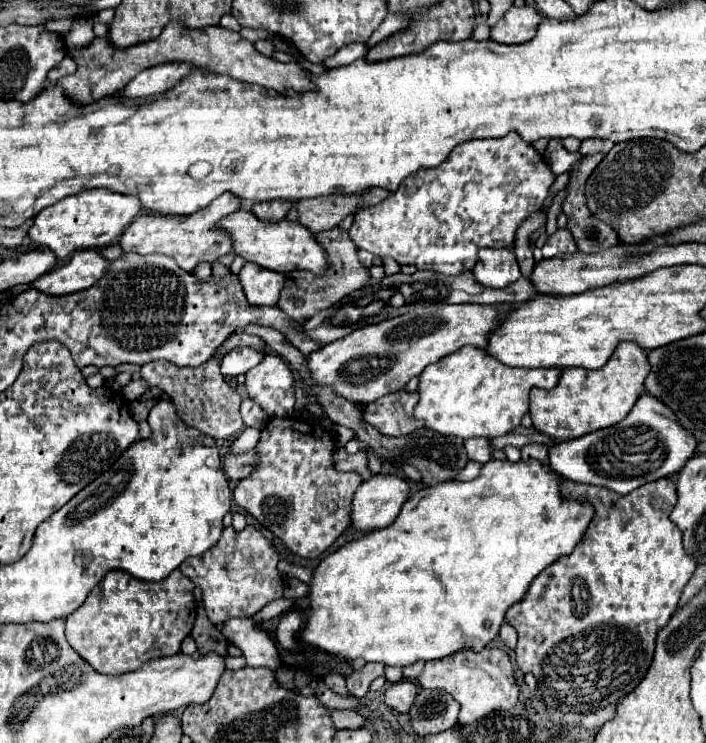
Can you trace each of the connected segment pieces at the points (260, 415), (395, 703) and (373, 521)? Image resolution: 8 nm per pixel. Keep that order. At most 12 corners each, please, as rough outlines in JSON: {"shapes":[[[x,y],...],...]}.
{"shapes":[[[250,399],[242,401],[244,427],[262,429],[268,415]],[[398,681],[384,699],[394,711],[410,713],[418,687]],[[374,475],[354,495],[352,527],[390,525],[410,495],[400,475]]]}

